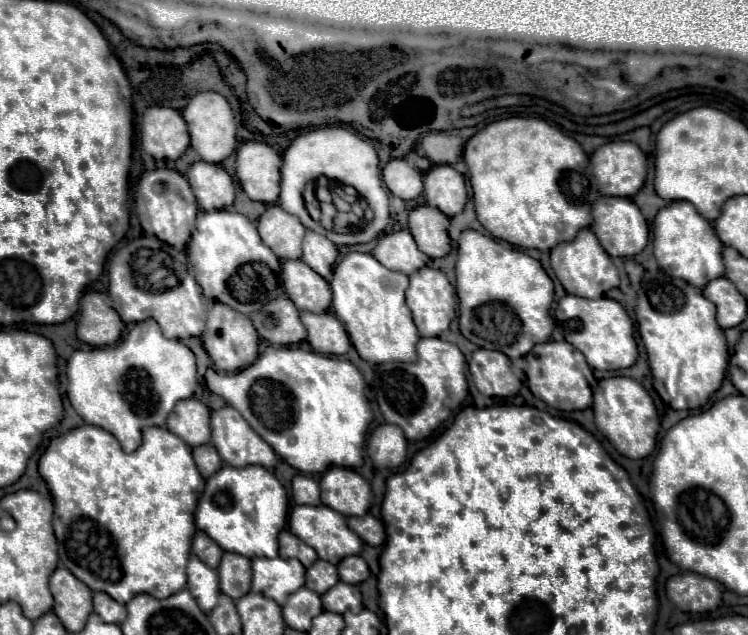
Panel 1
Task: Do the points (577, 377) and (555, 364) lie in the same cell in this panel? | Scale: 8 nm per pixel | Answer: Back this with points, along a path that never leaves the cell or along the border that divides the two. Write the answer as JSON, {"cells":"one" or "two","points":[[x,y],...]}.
{"cells":"one","points":[[566,370]]}

